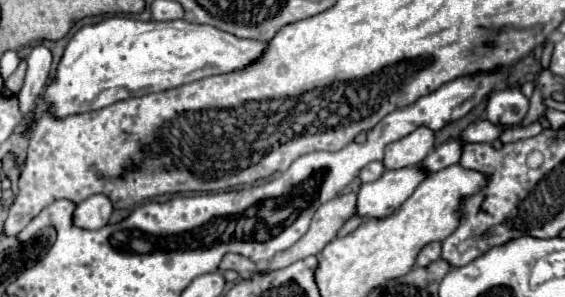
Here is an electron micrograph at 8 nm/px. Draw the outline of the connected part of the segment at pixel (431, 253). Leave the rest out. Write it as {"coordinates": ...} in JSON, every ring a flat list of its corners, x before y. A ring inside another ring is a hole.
{"coordinates":[[432,242,428,246,424,246,416,258,416,266,428,266,430,262,440,258,440,242]]}

